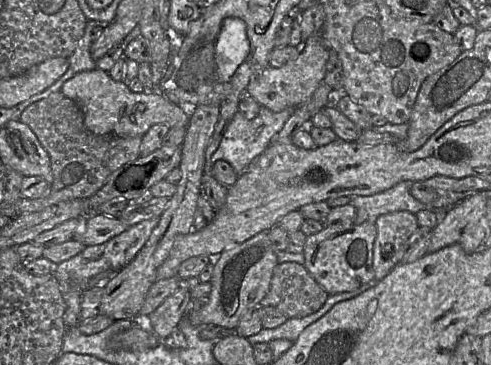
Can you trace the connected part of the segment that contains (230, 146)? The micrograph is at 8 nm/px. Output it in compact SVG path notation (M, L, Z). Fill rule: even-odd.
M261 107L258 115L252 120L245 119L237 111L230 122L227 124L218 148L211 156L214 164L218 160L228 162L237 175L241 174L252 161L257 158L271 143L271 139L284 126L285 122L292 116L296 108L290 107L279 112L273 112L265 107Z

